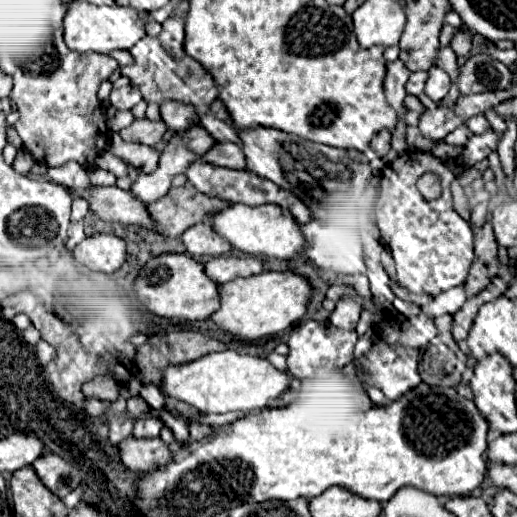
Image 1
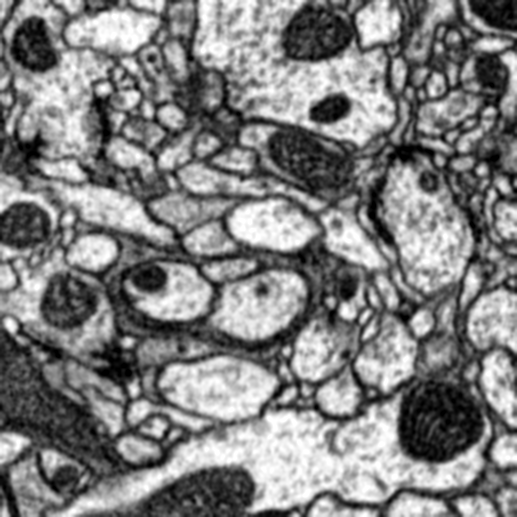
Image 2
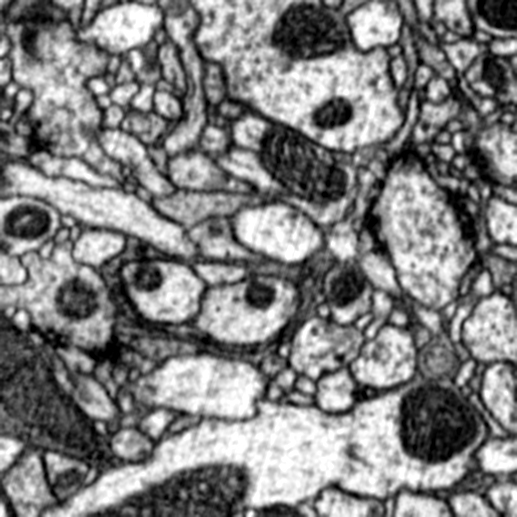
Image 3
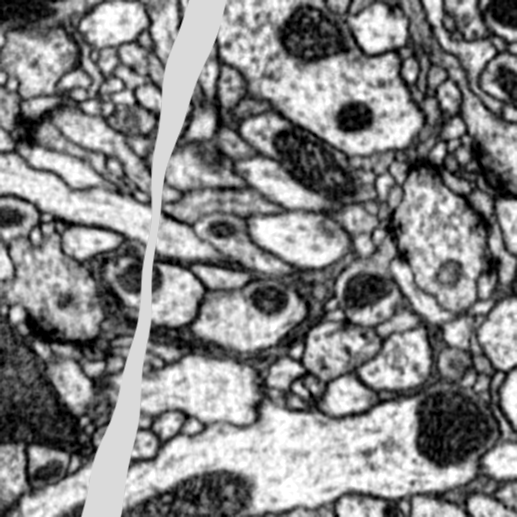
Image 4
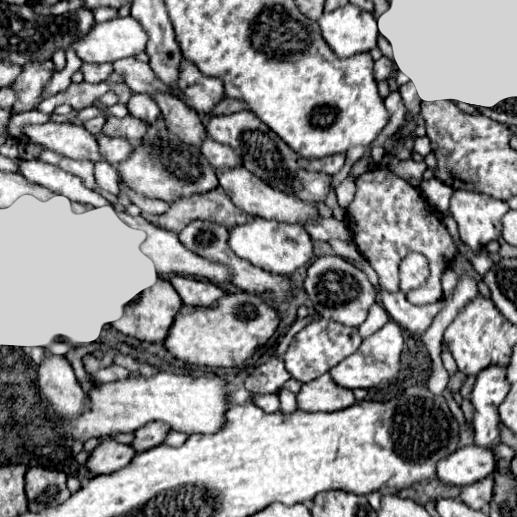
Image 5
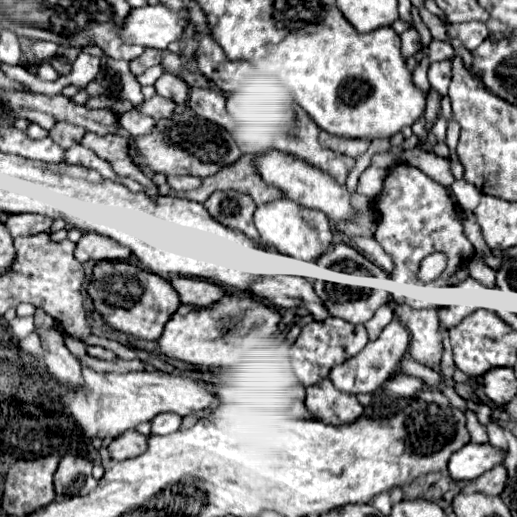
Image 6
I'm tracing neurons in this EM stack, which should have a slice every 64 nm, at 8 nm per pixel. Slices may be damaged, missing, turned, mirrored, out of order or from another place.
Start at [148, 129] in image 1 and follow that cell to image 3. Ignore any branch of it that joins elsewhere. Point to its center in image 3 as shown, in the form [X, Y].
[149, 127]

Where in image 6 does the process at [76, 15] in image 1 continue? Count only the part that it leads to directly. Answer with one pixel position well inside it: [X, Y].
[152, 28]

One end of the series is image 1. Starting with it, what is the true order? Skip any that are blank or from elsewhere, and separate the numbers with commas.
1, 2, 3, 4, 5, 6

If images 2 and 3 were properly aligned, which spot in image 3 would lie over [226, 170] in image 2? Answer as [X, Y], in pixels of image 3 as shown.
[226, 169]

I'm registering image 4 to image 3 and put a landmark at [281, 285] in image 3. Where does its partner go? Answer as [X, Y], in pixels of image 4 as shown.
[294, 289]

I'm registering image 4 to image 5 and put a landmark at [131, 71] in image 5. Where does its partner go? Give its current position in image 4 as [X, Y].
[138, 56]

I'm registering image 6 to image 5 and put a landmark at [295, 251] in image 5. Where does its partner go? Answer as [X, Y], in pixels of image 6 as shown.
[309, 238]

